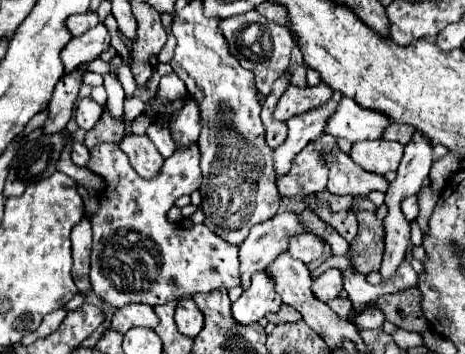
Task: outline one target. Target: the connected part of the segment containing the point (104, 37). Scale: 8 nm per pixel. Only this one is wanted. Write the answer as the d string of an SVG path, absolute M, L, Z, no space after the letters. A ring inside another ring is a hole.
M97 24L89 32L69 40L69 44L61 52L65 72L73 72L73 68L77 68L79 64L99 58L99 54L109 46L111 46L111 36L105 24Z

